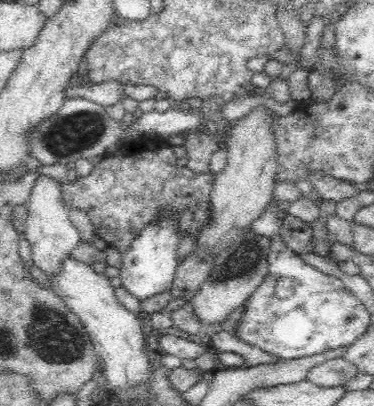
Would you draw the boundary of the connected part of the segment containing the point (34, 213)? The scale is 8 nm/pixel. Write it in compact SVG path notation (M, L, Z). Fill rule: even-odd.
M39 175L31 189L27 202L27 214L23 237L31 246L31 263L50 276L56 275L57 269L63 260L69 258L71 251L81 242L78 230L71 224L69 206L63 200L61 183L53 178Z

